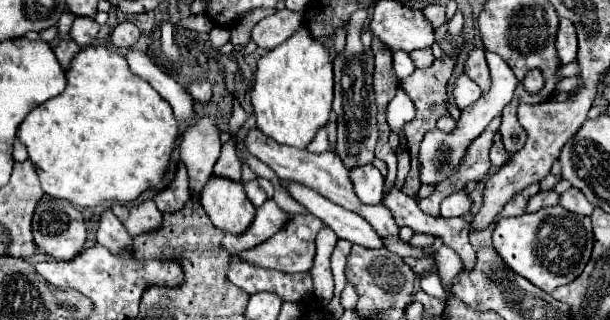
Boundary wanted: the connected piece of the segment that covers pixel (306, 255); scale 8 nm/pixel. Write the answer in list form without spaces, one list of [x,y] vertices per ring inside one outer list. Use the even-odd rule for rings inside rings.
[[[294,215],[294,219],[274,235],[274,239],[268,239],[262,243],[262,247],[256,247],[254,251],[240,253],[242,259],[258,265],[276,269],[282,273],[300,273],[310,271],[316,255],[314,239],[324,223],[314,215]],[[308,225],[308,241],[300,237],[298,227]]]

